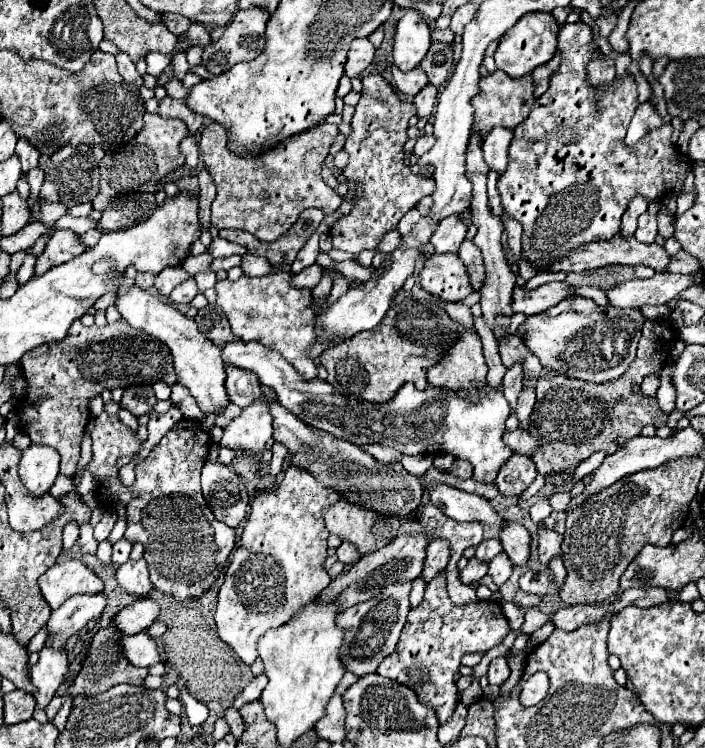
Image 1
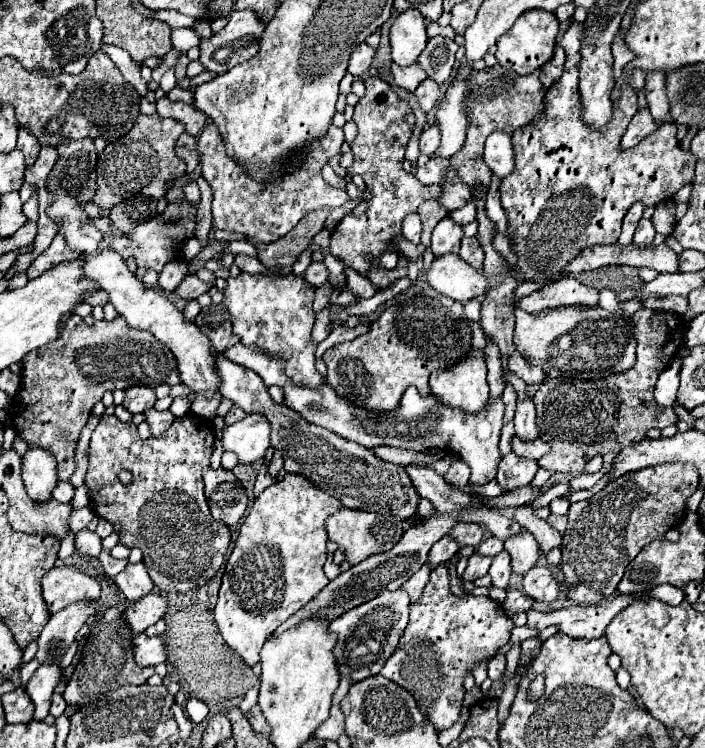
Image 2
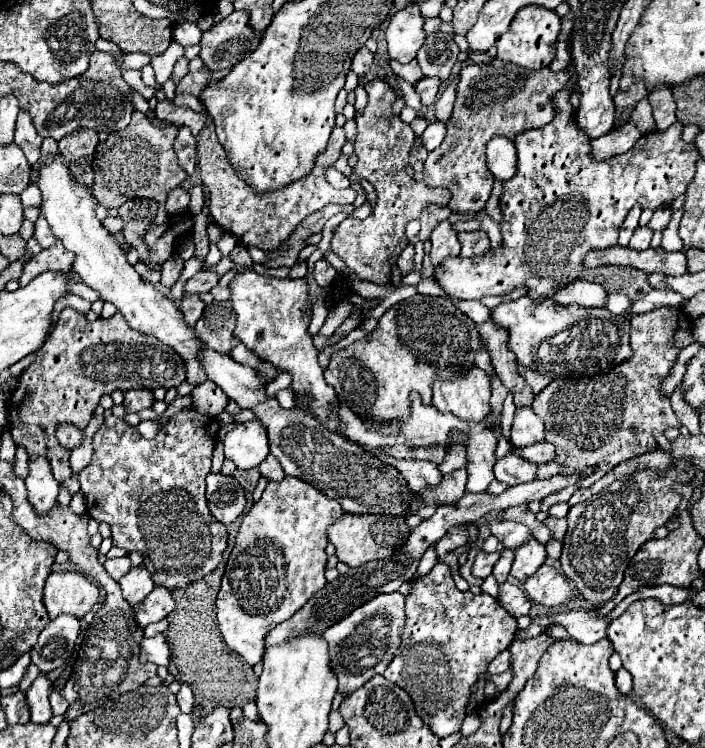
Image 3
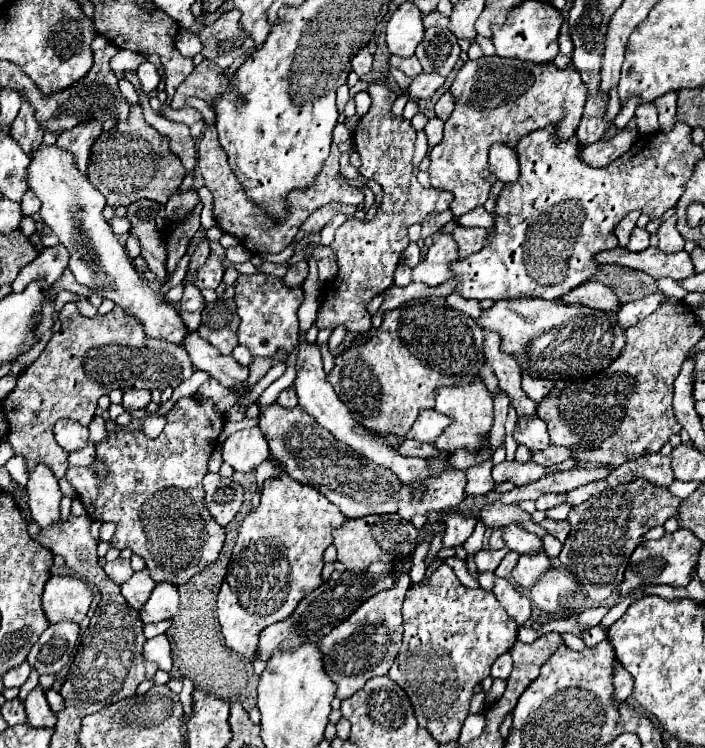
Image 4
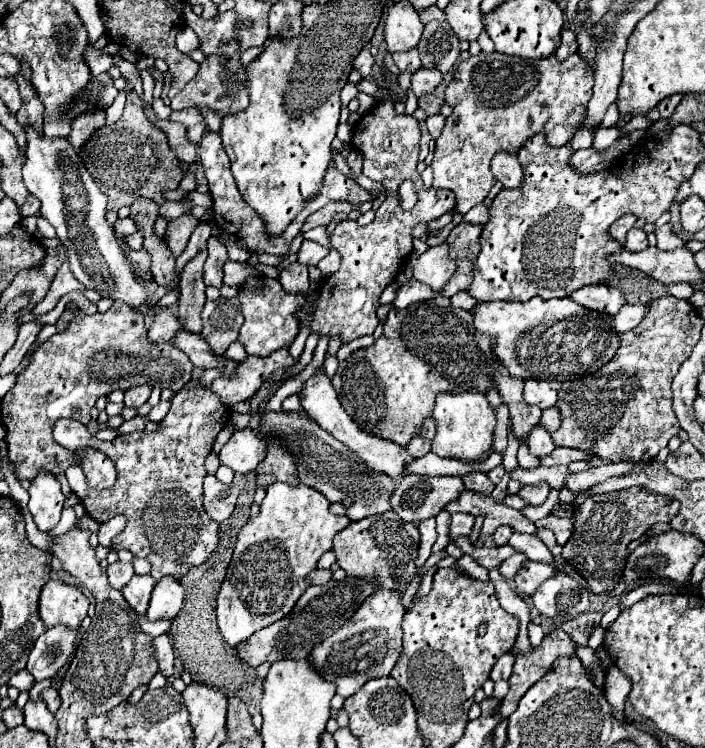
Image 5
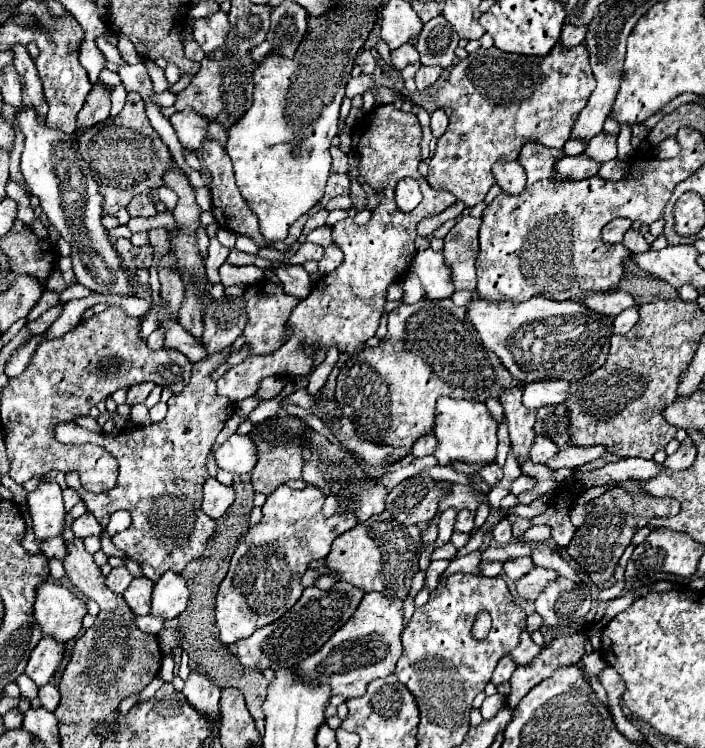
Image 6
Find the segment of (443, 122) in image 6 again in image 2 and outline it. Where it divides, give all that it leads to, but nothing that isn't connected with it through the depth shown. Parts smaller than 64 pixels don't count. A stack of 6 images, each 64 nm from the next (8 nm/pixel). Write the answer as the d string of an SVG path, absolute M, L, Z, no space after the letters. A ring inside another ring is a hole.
M432 124L428 130L422 132L420 136L420 152L432 154L436 150L436 144L440 144L440 132L436 132L436 126Z

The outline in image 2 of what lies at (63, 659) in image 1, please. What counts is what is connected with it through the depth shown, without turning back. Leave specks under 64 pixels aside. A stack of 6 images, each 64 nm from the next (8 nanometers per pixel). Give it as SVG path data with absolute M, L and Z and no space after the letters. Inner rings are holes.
M46 660L32 674L30 682L26 684L26 692L30 694L30 698L36 706L34 720L42 720L48 716L52 692L58 682L60 682L60 660Z

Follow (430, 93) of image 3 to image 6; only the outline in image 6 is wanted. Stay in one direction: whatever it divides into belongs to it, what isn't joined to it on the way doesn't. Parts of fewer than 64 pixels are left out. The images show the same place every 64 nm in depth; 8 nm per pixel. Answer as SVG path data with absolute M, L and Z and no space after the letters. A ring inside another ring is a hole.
M420 66L420 70L416 72L416 88L422 92L426 88L430 88L442 74L442 68L436 68L436 66Z

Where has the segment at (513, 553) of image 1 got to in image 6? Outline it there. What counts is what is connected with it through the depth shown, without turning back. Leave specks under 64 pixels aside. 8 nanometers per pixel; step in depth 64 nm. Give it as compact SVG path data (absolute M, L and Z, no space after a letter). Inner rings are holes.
M534 566L528 574L524 574L520 580L516 580L516 590L524 600L534 602L536 596L540 594L540 590L544 590L544 584L548 584L548 580L556 580L556 576L558 574L548 568Z

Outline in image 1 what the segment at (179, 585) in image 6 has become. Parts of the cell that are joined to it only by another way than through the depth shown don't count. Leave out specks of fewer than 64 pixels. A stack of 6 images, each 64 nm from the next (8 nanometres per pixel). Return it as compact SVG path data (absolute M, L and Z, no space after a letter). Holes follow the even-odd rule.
M140 598L114 616L114 626L122 636L132 636L146 630L158 616L160 606L150 598Z

